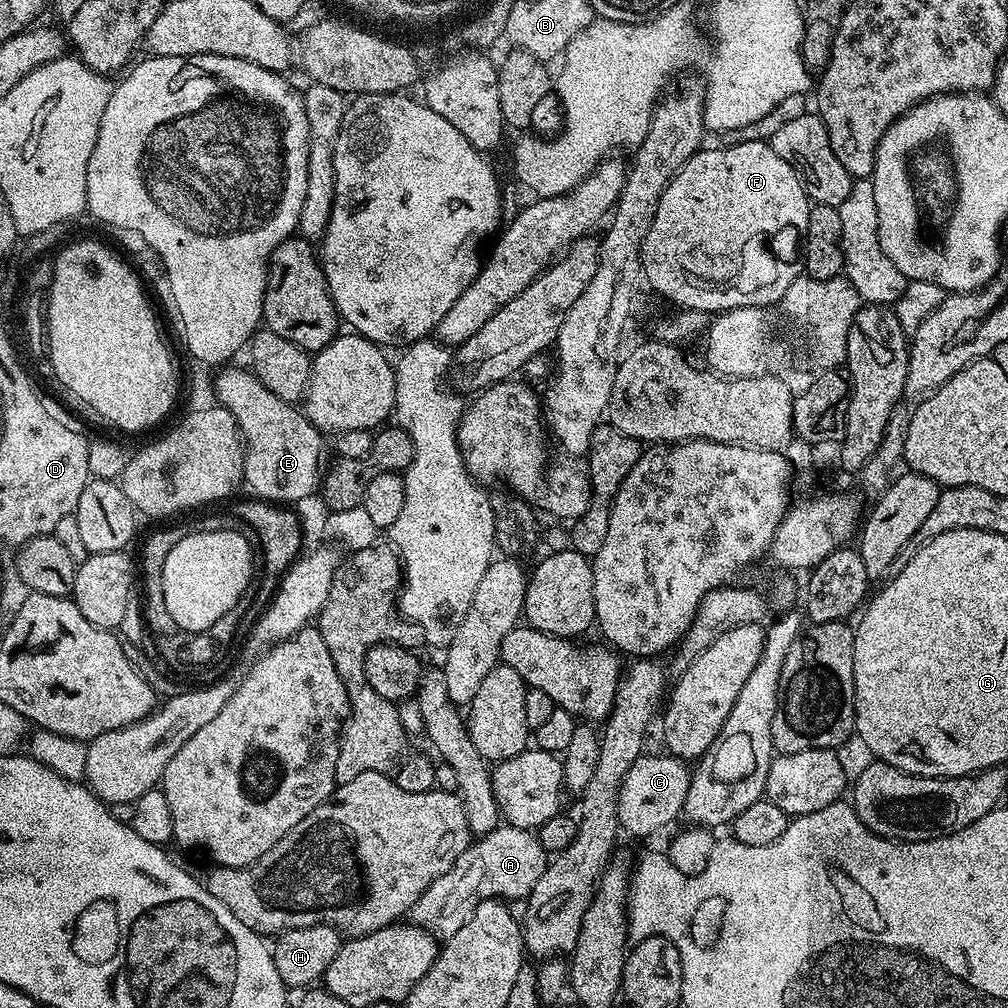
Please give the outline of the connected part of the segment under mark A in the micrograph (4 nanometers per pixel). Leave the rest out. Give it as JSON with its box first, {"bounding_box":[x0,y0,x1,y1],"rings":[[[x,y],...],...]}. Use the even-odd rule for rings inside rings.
{"bounding_box":[410,826,550,938],"rings":[[[501,826],[484,836],[473,839],[468,849],[459,856],[414,902],[410,913],[411,923],[424,928],[437,938],[447,938],[458,934],[462,926],[474,914],[476,907],[483,900],[501,899],[523,901],[534,890],[534,882],[542,878],[542,870],[546,870],[550,856],[540,845],[540,841],[526,828]]]}

